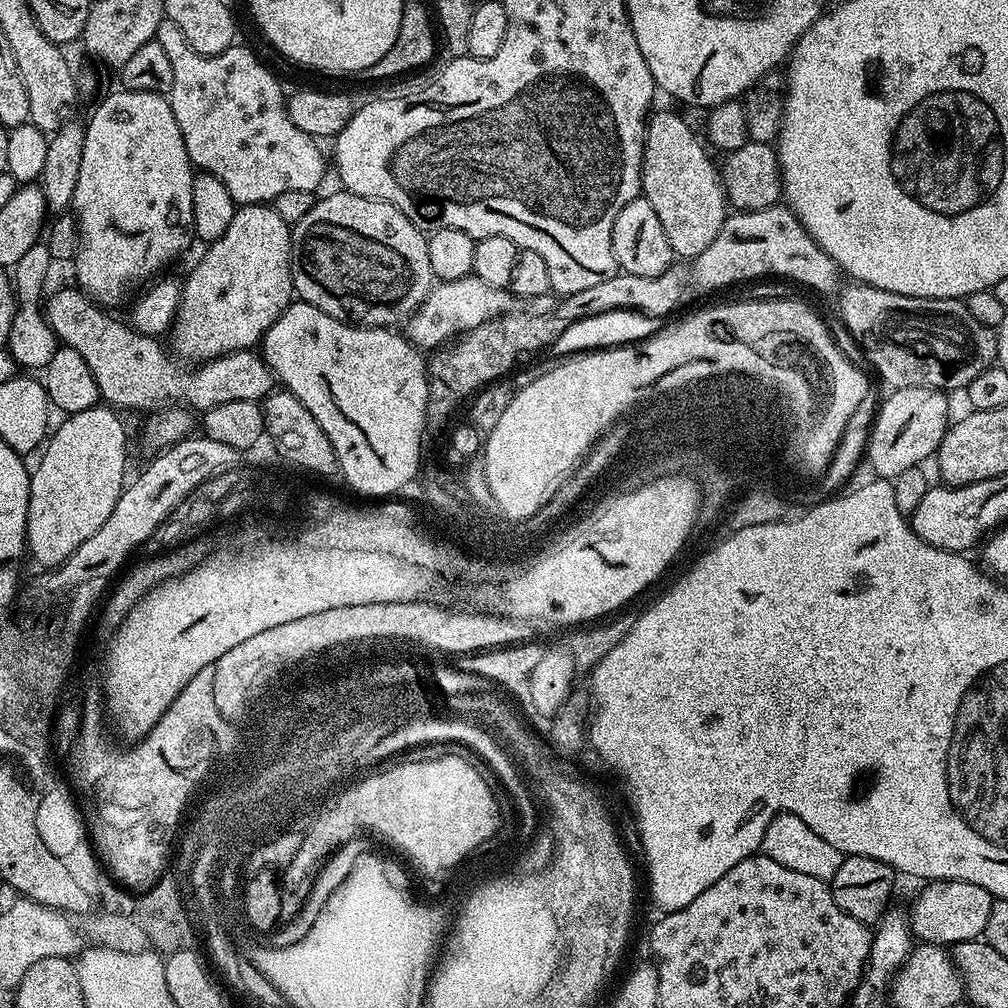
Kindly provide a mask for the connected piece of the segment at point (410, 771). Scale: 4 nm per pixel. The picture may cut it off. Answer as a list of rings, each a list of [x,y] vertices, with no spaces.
[[[440,756],[437,760],[408,760],[405,764],[394,765],[393,768],[392,765],[385,767],[382,772],[373,772],[372,776],[367,778],[366,781],[360,781],[356,786],[343,789],[335,797],[334,802],[336,802],[336,805],[329,812],[324,810],[317,815],[317,822],[314,824],[313,830],[311,830],[312,836],[309,836],[309,839],[304,844],[304,848],[301,848],[300,856],[297,857],[292,865],[292,869],[288,872],[286,883],[290,887],[289,901],[294,902],[298,898],[303,898],[308,895],[309,885],[314,884],[313,872],[316,872],[316,867],[321,865],[329,857],[331,848],[336,848],[336,844],[342,843],[343,840],[348,840],[348,837],[357,837],[360,828],[376,828],[376,838],[394,842],[401,850],[407,850],[410,853],[410,861],[413,865],[417,864],[418,867],[425,868],[428,874],[433,874],[435,870],[443,867],[447,870],[452,870],[459,860],[462,860],[462,862],[467,861],[473,855],[476,848],[486,844],[492,827],[501,826],[502,823],[498,801],[496,802],[495,798],[492,797],[491,786],[484,781],[483,774],[470,761],[463,760],[460,756]]]

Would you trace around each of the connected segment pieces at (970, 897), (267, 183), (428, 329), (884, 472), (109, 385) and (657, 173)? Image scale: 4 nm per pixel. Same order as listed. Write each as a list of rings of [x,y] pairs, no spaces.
[[[933,880],[921,888],[910,911],[910,927],[923,943],[953,946],[983,937],[994,898],[982,886],[961,880]]]
[[[167,18],[158,26],[156,41],[174,70],[174,86],[166,95],[172,103],[174,122],[182,130],[182,142],[186,142],[186,154],[193,169],[218,178],[240,206],[275,202],[286,190],[319,189],[324,180],[324,152],[313,137],[290,122],[286,92],[280,89],[275,74],[250,49],[233,46],[222,54],[203,56],[191,48],[178,26]]]
[[[469,274],[457,280],[441,280],[433,283],[422,306],[418,306],[416,313],[408,317],[406,335],[417,348],[435,350],[441,344],[456,339],[460,333],[482,326],[482,322],[487,320],[505,316],[507,312],[517,311],[517,308],[517,297],[507,288],[490,286],[490,282],[482,282],[482,278],[477,276]]]
[[[898,388],[888,394],[879,405],[866,449],[866,460],[872,463],[872,468],[876,471],[873,473],[880,478],[895,478],[902,474],[902,470],[918,468],[924,459],[933,459],[950,422],[950,408],[945,391],[937,388]]]
[[[79,287],[60,288],[52,297],[46,300],[46,315],[50,327],[53,328],[59,343],[70,350],[78,350],[86,366],[90,366],[90,374],[94,374],[94,382],[98,382],[100,399],[105,405],[116,410],[122,408],[148,408],[159,410],[165,406],[187,406],[189,409],[207,410],[222,402],[231,400],[263,401],[274,391],[274,377],[268,369],[263,355],[256,350],[241,350],[219,356],[213,360],[205,360],[195,366],[181,362],[171,351],[168,352],[160,345],[161,341],[145,332],[137,332],[131,323],[115,320],[107,316],[105,309],[97,304],[92,297],[81,292]]]
[[[653,111],[646,121],[644,161],[640,167],[640,191],[658,213],[658,219],[662,221],[662,230],[666,230],[666,238],[670,238],[670,246],[677,257],[694,258],[702,254],[702,250],[706,250],[706,246],[710,246],[710,242],[718,238],[718,230],[722,230],[725,220],[730,215],[730,205],[728,197],[724,195],[721,173],[717,165],[716,168],[712,165],[705,141],[701,137],[700,140],[696,137],[695,130],[676,112]]]

